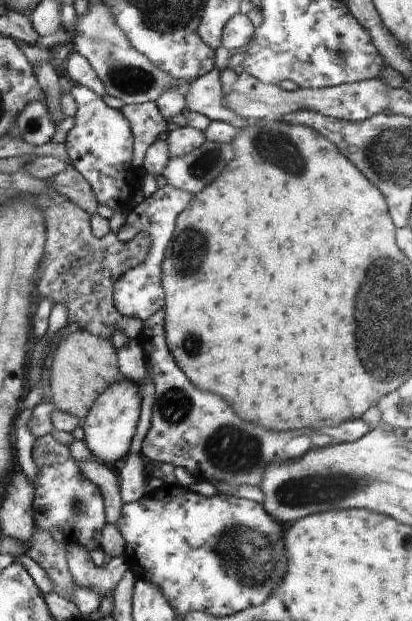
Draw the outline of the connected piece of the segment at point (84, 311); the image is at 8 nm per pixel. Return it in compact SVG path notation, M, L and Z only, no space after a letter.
M47 193L32 196L43 211L48 232L44 260L48 264L38 272L38 292L54 304L65 304L69 323L76 322L80 329L105 339L111 339L115 331L122 331L135 341L144 331L144 321L122 316L114 308L112 284L126 271L143 264L151 250L151 236L138 233L132 240L124 242L116 233L110 232L96 238L91 231L91 216L74 202L55 204Z

